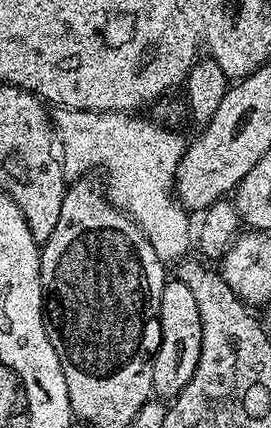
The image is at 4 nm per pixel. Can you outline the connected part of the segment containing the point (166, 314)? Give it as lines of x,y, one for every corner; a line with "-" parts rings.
168,279
163,285
163,293
159,299
159,334
157,337
159,349
156,347
151,361
151,387
154,395
159,398
174,398
179,391
193,378
193,370
197,370
199,361
199,347
201,346
201,326
197,314
197,302
189,291
189,286
182,284
180,280

